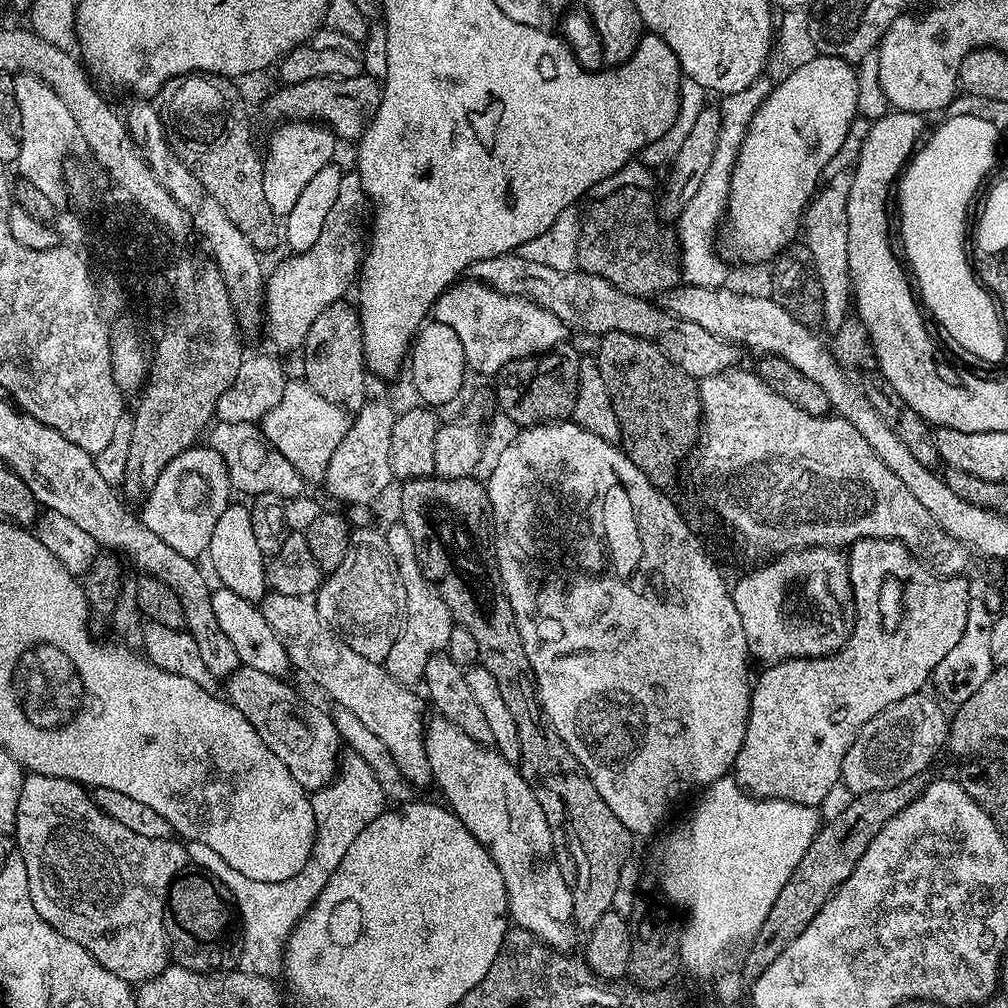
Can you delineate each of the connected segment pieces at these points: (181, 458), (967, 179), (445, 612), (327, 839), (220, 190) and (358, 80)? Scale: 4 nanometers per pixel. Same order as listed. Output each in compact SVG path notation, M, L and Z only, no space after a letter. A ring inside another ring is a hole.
M210 446L200 447L187 448L166 466L166 470L162 470L162 474L158 474L158 482L143 497L144 509L138 512L146 530L154 530L166 546L174 546L182 558L194 561L199 561L207 553L214 526L229 508L228 495L234 492L224 458Z
M953 114L932 137L929 135L919 145L898 180L898 187L904 192L904 212L901 215L904 217L904 236L907 236L908 252L911 252L912 262L916 264L916 272L920 272L924 296L928 296L928 304L936 308L936 316L948 324L948 332L952 332L960 344L968 344L972 352L980 352L984 360L1000 360L1004 339L1001 339L1000 328L996 327L997 319L992 304L988 303L988 296L984 296L984 292L972 284L972 276L968 276L964 252L960 252L960 228L964 221L964 204L968 204L972 188L977 188L984 180L984 170L992 169L998 162L996 132L997 125L988 120Z
M393 524L394 526L387 528L385 536L404 587L404 620L400 623L400 632L396 635L394 646L390 646L390 654L386 654L382 663L396 680L419 681L424 675L424 667L429 658L447 649L454 621L446 602L442 602L437 594L435 584L425 576L418 558L412 553L410 532L404 524Z
M349 751L347 755L339 761L339 779L327 788L317 788L311 793L316 841L308 864L302 866L302 870L294 874L294 878L286 878L282 882L254 882L238 874L238 870L226 866L226 862L222 862L222 858L218 858L218 854L214 854L214 850L206 846L206 842L194 840L187 845L189 861L193 865L196 863L200 867L197 869L207 873L213 881L223 885L226 892L228 887L227 895L236 899L236 908L240 911L240 928L244 931L244 937L240 940L238 964L241 972L269 978L281 975L284 966L284 943L288 940L288 935L311 910L326 882L330 882L330 874L338 870L338 862L342 862L346 850L350 850L354 838L358 838L358 834L362 834L362 830L366 830L366 826L370 826L370 822L374 822L374 818L378 818L385 811L384 785L378 782L374 770L370 770L370 766L366 766L366 762L362 762L356 752Z
M189 72L186 76L170 78L160 87L158 93L158 111L160 125L164 128L164 139L168 141L174 154L202 182L202 186L226 210L230 222L242 230L257 249L264 250L268 236L264 233L264 219L269 219L268 203L264 194L264 162L261 153L256 153L256 144L252 141L252 128L248 125L248 112L240 101L240 92L227 76L213 76L199 72Z
M365 73L355 77L326 76L310 78L279 87L262 104L263 114L275 122L315 120L324 124L339 138L355 141L366 129L367 122L380 104L379 81Z

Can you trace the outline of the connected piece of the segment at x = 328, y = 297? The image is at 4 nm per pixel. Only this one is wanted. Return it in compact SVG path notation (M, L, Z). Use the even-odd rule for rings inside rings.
M355 174L341 175L338 194L330 205L330 214L326 214L326 222L322 225L322 234L318 234L318 240L305 252L297 252L289 255L289 260L284 260L273 272L269 271L264 285L264 310L263 315L268 316L268 336L275 351L292 352L303 349L304 339L318 314L334 303L335 300L343 300L349 294L348 287L353 287L357 279L360 266L366 251L366 197L360 178Z

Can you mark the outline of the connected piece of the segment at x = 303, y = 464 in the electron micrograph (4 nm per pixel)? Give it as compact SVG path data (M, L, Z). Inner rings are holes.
M303 378L289 379L282 390L282 398L262 419L262 431L269 444L282 454L305 481L323 481L330 454L338 450L338 442L346 438L350 416L334 402L326 402Z

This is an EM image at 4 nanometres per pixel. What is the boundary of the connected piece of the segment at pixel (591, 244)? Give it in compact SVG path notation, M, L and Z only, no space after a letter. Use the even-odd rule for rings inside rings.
M628 184L625 188L616 188L609 196L604 196L601 200L596 200L584 212L584 217L579 217L578 231L576 234L576 241L578 242L578 254L576 255L576 262L579 271L589 272L598 278L606 278L606 282L610 282L618 290L623 292L630 292L633 296L649 297L652 293L660 292L660 294L667 293L668 289L677 287L681 283L682 273L680 270L680 245L677 241L675 231L665 221L660 219L657 201L652 200L652 196L644 188L635 188L634 185Z

